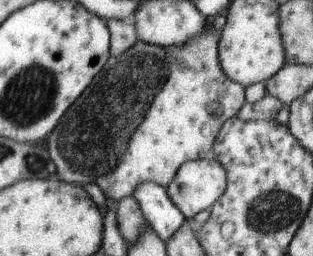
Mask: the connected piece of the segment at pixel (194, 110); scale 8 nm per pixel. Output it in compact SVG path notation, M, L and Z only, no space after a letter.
M208 19L202 33L180 45L164 47L138 40L124 53L108 58L84 93L62 117L58 129L48 135L46 145L58 179L82 187L85 183L96 183L106 198L118 203L123 197L132 196L138 184L154 182L166 188L185 161L212 156L214 140L222 124L236 116L246 102L245 87L226 77L221 68L218 57L220 38L212 21Z

